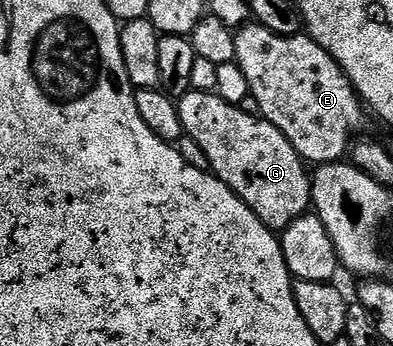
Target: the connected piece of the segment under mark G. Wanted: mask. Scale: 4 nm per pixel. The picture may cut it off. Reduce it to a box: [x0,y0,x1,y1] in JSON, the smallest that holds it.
[178,90,312,232]

